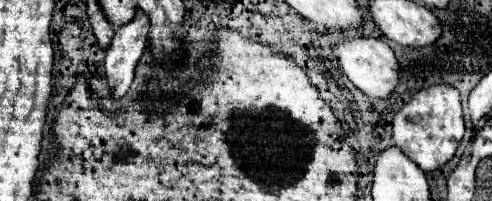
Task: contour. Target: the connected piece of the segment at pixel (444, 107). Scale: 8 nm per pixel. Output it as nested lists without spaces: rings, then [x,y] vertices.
[[[433,85],[421,89],[413,99],[393,117],[393,141],[403,153],[415,161],[425,173],[431,173],[449,163],[465,133],[459,91],[449,85]]]

